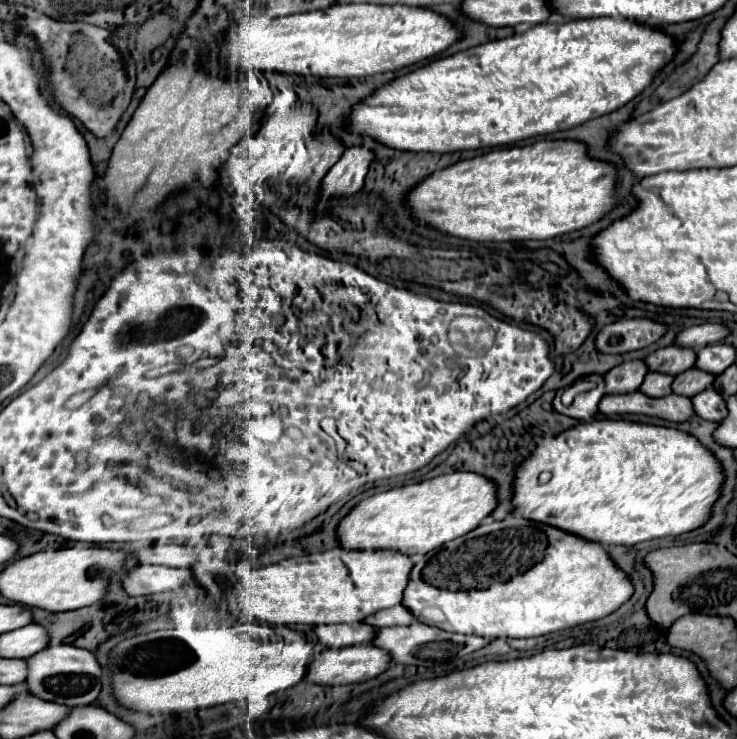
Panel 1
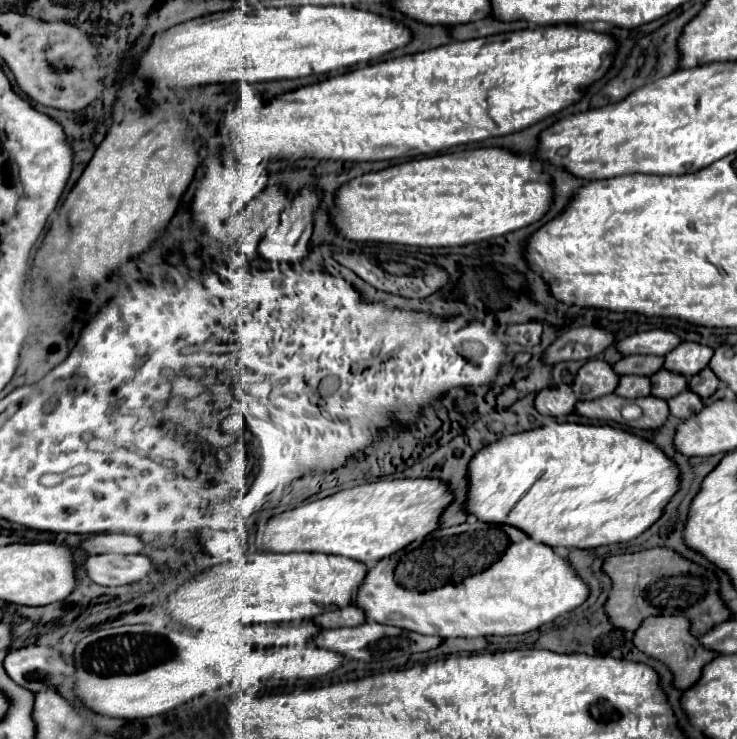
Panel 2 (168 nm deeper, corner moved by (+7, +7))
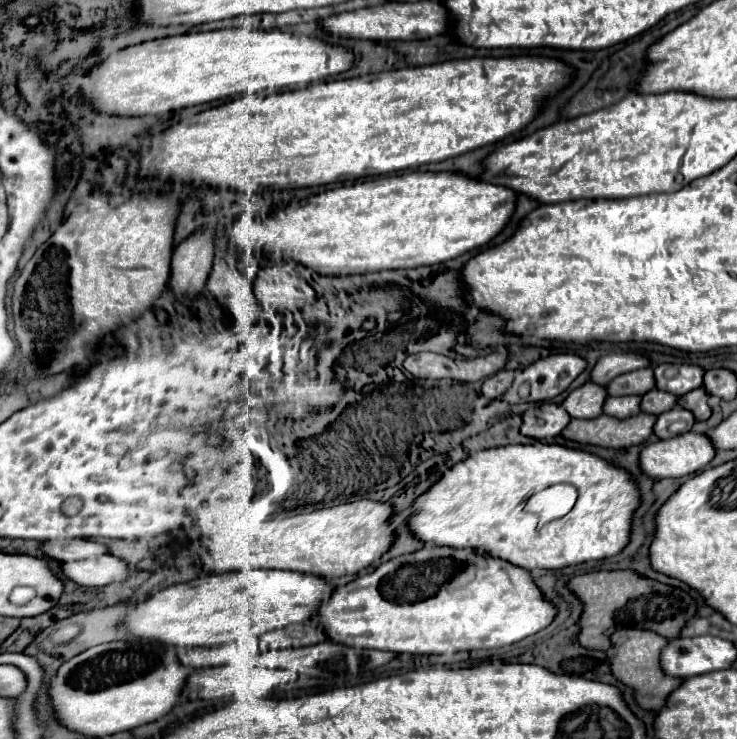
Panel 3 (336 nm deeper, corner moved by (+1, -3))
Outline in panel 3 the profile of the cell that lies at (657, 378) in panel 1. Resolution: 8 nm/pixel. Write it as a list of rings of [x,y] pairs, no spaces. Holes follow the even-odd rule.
[[[618,396],[618,398],[608,398],[604,404],[604,412],[616,418],[628,418],[632,414],[642,412],[640,410],[640,396]]]

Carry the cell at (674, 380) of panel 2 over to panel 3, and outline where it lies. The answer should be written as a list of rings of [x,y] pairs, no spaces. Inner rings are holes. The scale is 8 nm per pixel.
[[[654,388],[642,398],[642,410],[648,414],[662,414],[662,412],[668,412],[670,408],[674,408],[676,402],[678,402],[678,398],[674,394],[666,394],[666,392]]]

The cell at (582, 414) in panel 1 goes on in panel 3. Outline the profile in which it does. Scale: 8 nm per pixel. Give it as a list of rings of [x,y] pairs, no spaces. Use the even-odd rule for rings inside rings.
[[[544,402],[524,412],[522,432],[540,442],[552,442],[556,436],[560,436],[562,428],[568,422],[570,414],[566,414],[566,410],[562,410],[560,404]]]

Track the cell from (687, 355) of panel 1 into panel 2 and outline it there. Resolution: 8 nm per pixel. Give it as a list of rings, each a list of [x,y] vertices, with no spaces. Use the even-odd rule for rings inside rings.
[[[626,356],[620,362],[616,362],[612,368],[618,376],[628,376],[628,374],[636,374],[636,376],[652,376],[654,372],[658,372],[664,364],[662,356]]]

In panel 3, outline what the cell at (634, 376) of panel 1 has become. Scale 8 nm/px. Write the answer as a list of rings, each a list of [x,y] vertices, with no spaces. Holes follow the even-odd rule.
[[[586,382],[570,392],[570,396],[562,402],[562,408],[572,418],[596,418],[602,414],[606,398],[608,398],[606,386],[600,386],[596,382]]]

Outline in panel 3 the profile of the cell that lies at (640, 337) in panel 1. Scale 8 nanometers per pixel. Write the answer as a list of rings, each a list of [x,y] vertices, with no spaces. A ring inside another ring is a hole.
[[[550,354],[524,368],[510,390],[502,396],[508,402],[550,400],[564,392],[570,382],[586,370],[586,360],[578,354]]]

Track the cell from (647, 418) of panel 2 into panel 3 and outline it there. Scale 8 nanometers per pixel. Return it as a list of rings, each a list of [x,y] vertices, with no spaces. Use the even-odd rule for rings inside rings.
[[[640,412],[630,418],[614,418],[602,414],[592,420],[574,418],[564,430],[562,436],[580,444],[596,444],[604,448],[630,448],[644,444],[654,434],[656,414]]]

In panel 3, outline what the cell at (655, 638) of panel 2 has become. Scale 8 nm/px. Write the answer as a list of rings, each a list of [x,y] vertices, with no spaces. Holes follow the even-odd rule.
[[[628,628],[628,630],[618,630],[612,634],[612,648],[608,650],[608,658],[612,662],[612,672],[626,686],[632,686],[636,690],[636,700],[646,710],[660,710],[668,702],[668,696],[684,682],[684,678],[674,678],[674,676],[668,676],[666,672],[662,672],[660,656],[662,656],[662,648],[666,646],[666,642],[668,640],[664,636],[660,636],[652,630]]]

